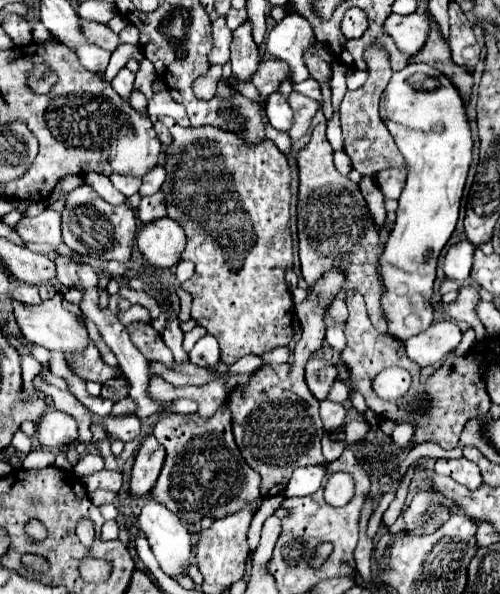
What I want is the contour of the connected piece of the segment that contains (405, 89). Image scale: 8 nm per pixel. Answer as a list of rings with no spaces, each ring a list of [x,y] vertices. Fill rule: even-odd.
[[[412,62],[404,70],[392,74],[390,84],[384,90],[384,98],[380,100],[380,118],[394,136],[396,146],[404,154],[408,166],[408,180],[400,196],[394,228],[382,248],[380,258],[376,260],[376,270],[384,286],[382,314],[388,324],[388,334],[406,342],[408,338],[428,330],[434,320],[432,296],[434,296],[436,264],[442,248],[450,240],[458,222],[460,198],[472,162],[472,138],[470,138],[472,132],[466,116],[466,104],[460,98],[454,84],[436,68],[430,68],[428,64],[420,62]]]

